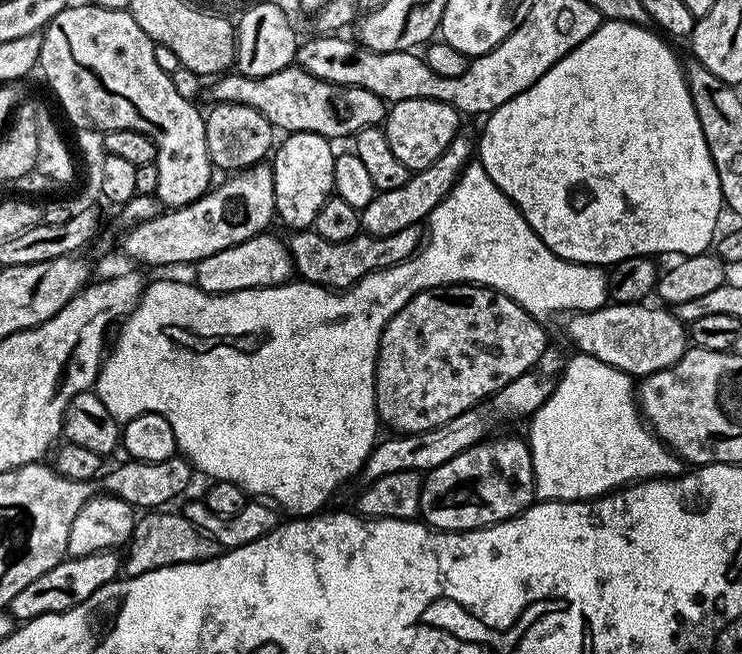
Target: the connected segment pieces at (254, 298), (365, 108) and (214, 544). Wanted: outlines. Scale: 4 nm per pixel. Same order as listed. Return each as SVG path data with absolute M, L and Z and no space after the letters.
M479 162L469 163L464 169L455 186L446 194L438 206L432 208L432 213L426 221L427 236L421 243L419 250L408 260L398 262L389 268L379 268L376 272L367 272L352 288L333 290L323 288L321 284L309 284L299 278L287 284L279 284L273 288L251 288L237 292L222 292L213 294L204 292L196 287L195 283L183 284L180 280L156 280L145 287L140 295L138 306L131 314L123 317L119 325L120 333L116 336L116 345L111 345L110 351L103 357L100 373L96 375L94 391L98 398L106 405L106 410L114 414L114 418L127 422L138 418L138 414L162 414L166 422L170 422L170 430L174 430L174 438L179 455L183 456L197 473L205 472L209 481L221 480L234 482L252 498L263 498L273 505L282 507L288 514L295 514L300 518L317 515L325 507L324 503L347 482L351 476L359 477L364 470L368 455L378 443L376 428L378 417L376 414L376 355L380 349L380 339L384 327L414 298L419 292L426 292L434 288L442 288L449 284L479 284L486 288L493 288L496 292L506 294L514 302L518 302L537 318L552 316L555 312L571 314L573 312L589 312L595 308L602 308L609 303L608 277L605 269L591 264L576 264L572 260L564 260L556 256L545 246L542 238L526 222L526 218L516 209L512 199L505 194L486 174L486 170Z
M299 66L283 68L278 74L265 76L244 76L232 70L211 81L209 101L218 104L241 104L250 106L262 114L281 133L309 132L322 134L327 140L339 142L343 136L355 137L363 128L383 125L386 119L386 101L378 94L358 86L342 86L314 78L307 70Z
M148 510L137 515L132 537L122 556L122 572L125 577L146 574L150 570L175 564L197 564L220 555L222 549L217 540L210 538L208 533L188 521L179 511L168 511L172 510Z

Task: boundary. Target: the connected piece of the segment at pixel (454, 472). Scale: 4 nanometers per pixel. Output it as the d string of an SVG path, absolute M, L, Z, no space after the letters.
M504 436L501 440L485 439L472 448L466 449L458 458L442 462L433 472L423 477L420 516L429 528L442 532L469 532L475 528L489 528L512 516L517 516L529 508L537 499L536 479L532 469L532 452L528 449L527 439L516 436Z

